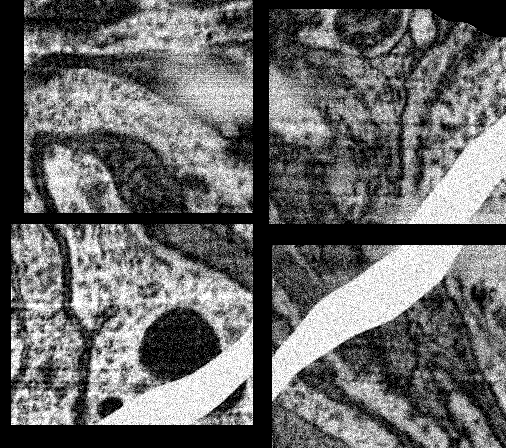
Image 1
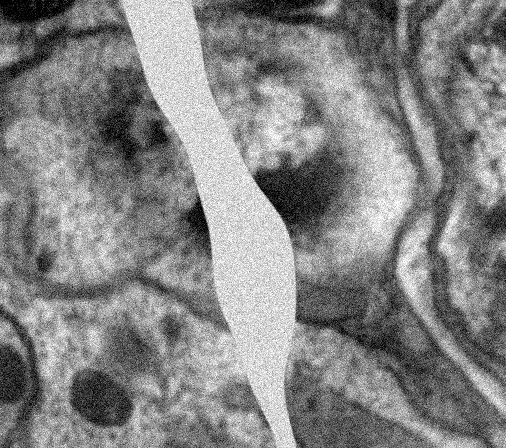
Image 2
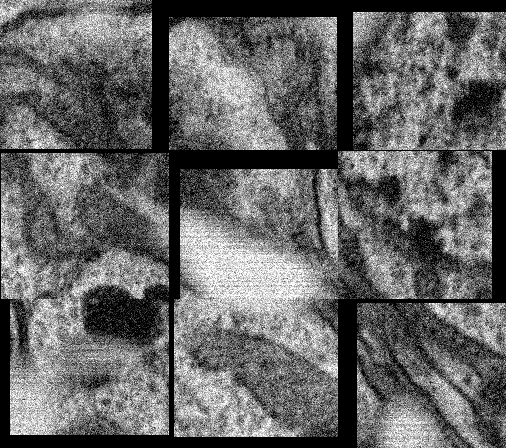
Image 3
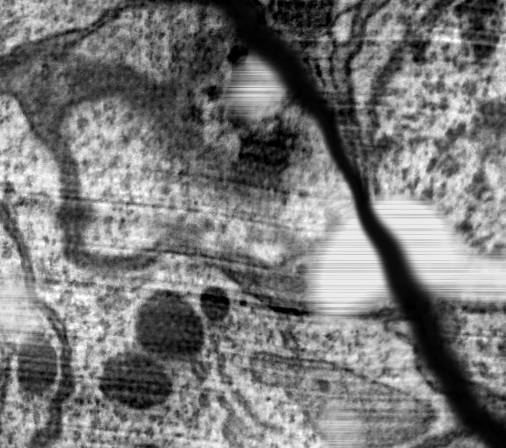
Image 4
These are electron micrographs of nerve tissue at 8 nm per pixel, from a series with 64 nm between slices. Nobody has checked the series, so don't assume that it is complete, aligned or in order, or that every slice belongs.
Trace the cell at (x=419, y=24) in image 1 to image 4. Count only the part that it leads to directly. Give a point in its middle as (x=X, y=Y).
(x=343, y=23)

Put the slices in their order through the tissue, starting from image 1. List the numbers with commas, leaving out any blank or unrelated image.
1, 3, 4, 2

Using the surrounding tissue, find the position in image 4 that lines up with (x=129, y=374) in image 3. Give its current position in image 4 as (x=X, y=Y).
(x=180, y=390)

